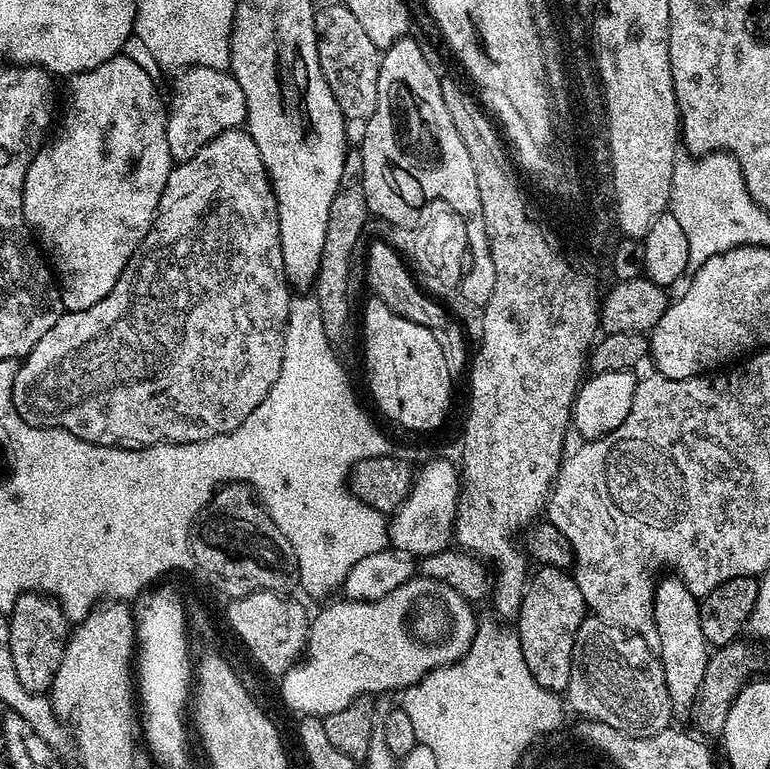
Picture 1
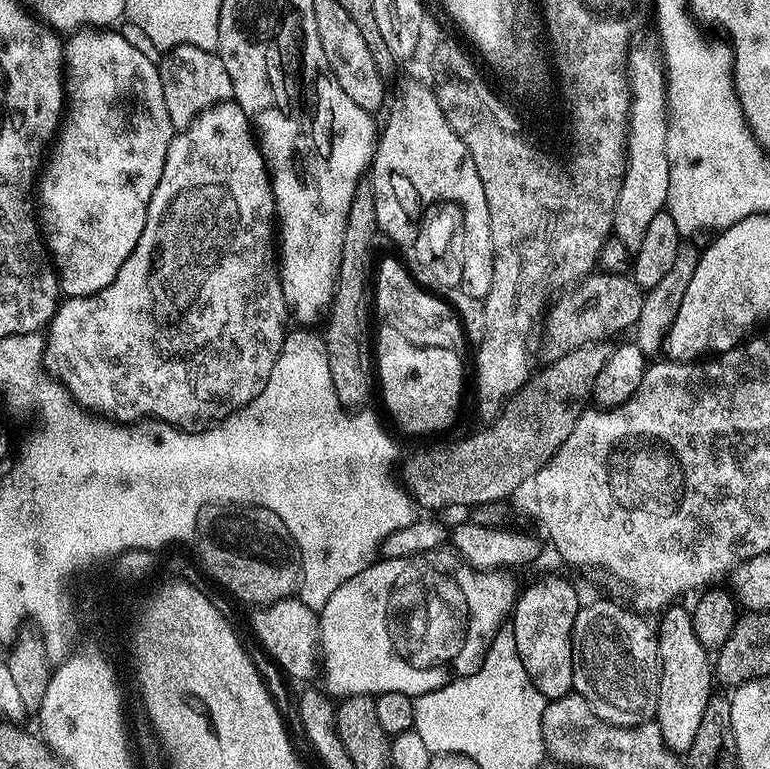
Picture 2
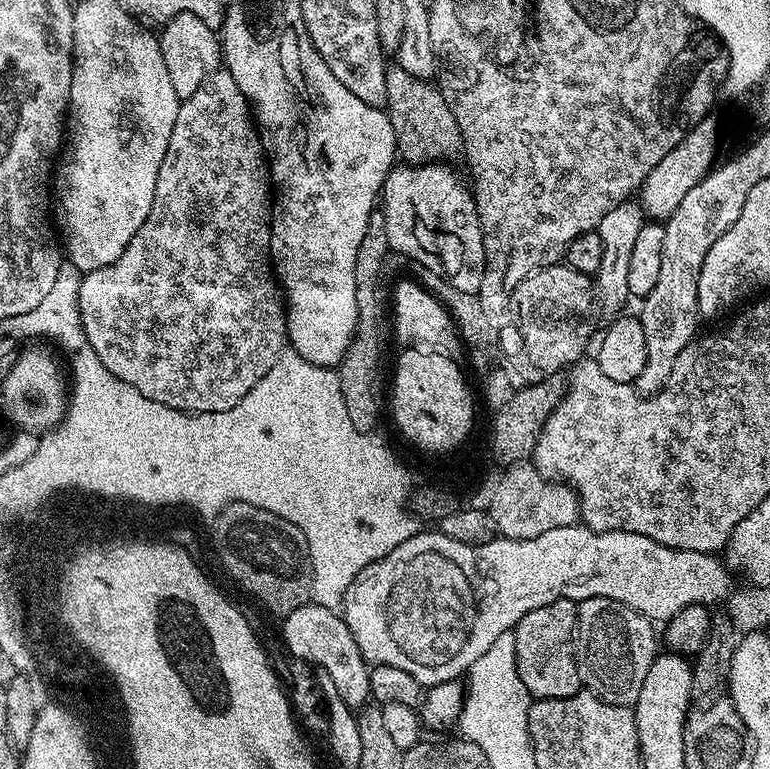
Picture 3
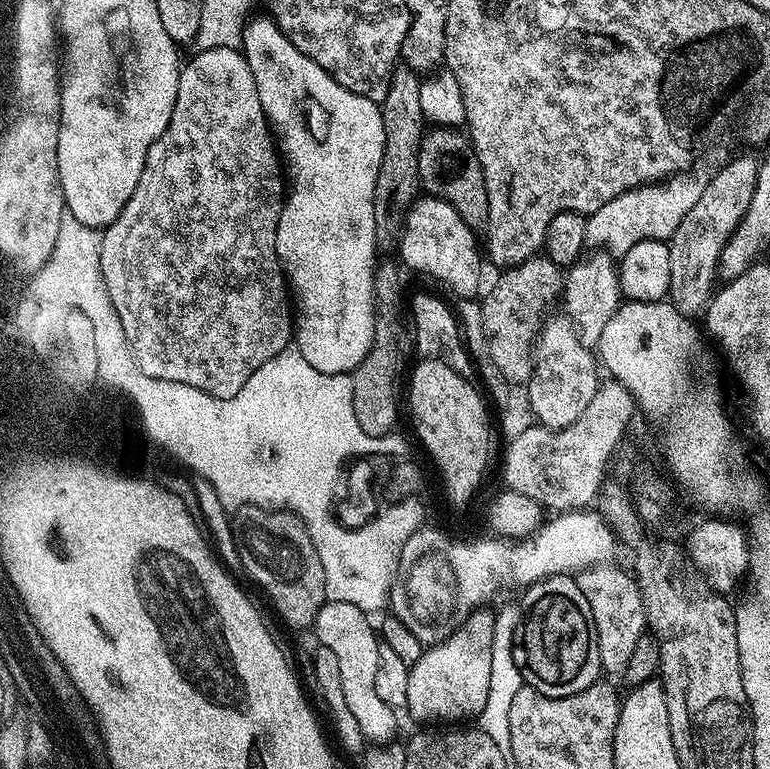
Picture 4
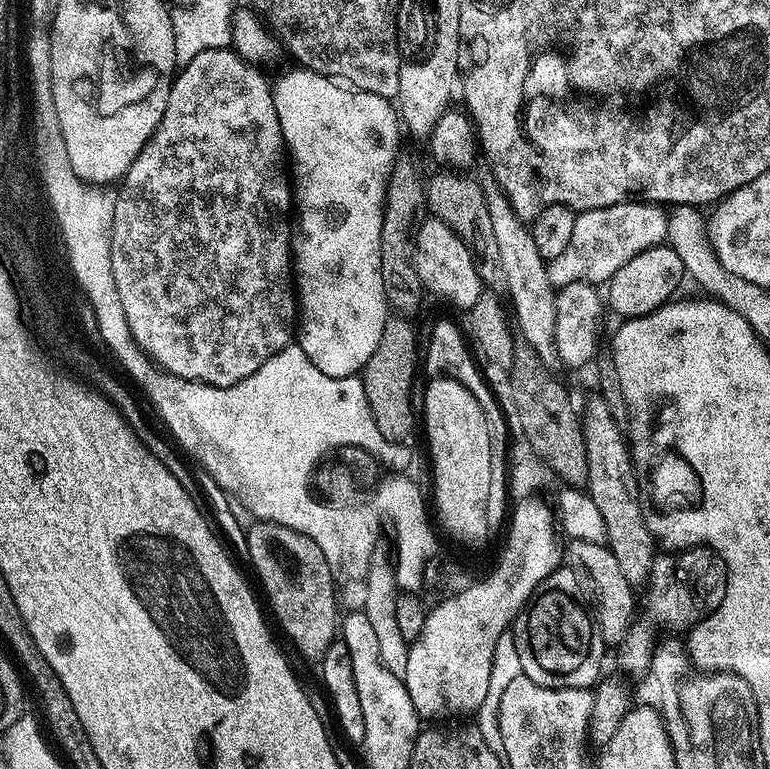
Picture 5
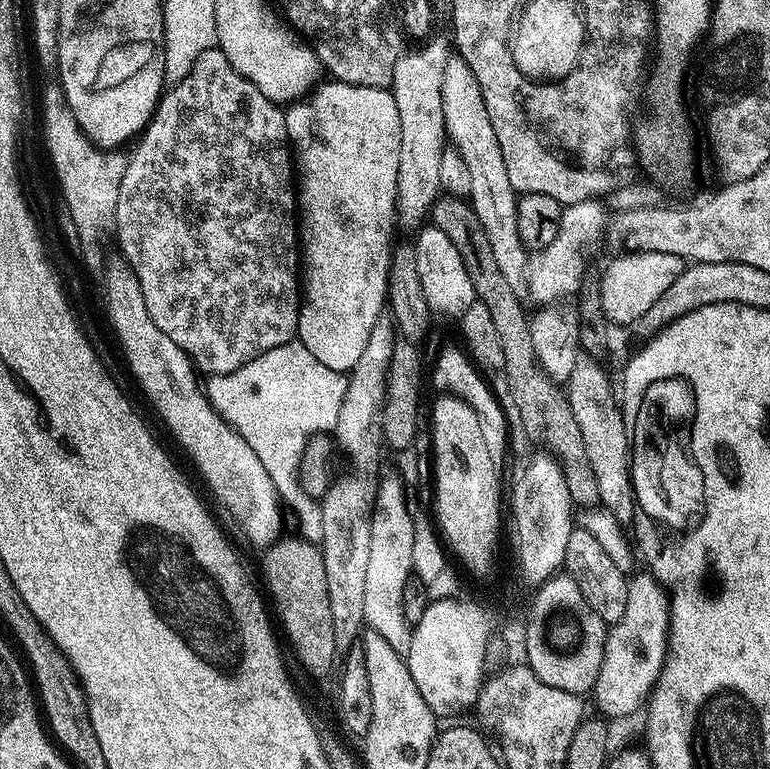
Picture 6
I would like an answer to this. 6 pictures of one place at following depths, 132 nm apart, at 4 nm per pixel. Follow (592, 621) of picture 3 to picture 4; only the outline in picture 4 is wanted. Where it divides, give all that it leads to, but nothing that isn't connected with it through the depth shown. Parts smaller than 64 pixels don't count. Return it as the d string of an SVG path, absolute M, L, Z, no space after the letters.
M597 566L585 570L575 577L575 582L582 590L586 602L590 602L590 614L594 614L601 669L607 675L609 672L612 676L623 677L630 666L630 658L634 654L638 638L646 635L644 603L635 579L608 567L612 566Z

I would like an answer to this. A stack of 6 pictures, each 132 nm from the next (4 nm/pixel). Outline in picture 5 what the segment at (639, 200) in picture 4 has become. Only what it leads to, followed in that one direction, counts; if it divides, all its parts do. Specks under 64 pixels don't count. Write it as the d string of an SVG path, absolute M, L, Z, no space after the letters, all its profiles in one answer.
M629 202L579 213L574 222L574 235L558 258L547 261L548 277L557 288L570 282L607 285L626 262L643 257L647 248L663 245L668 238L669 213L659 204Z

